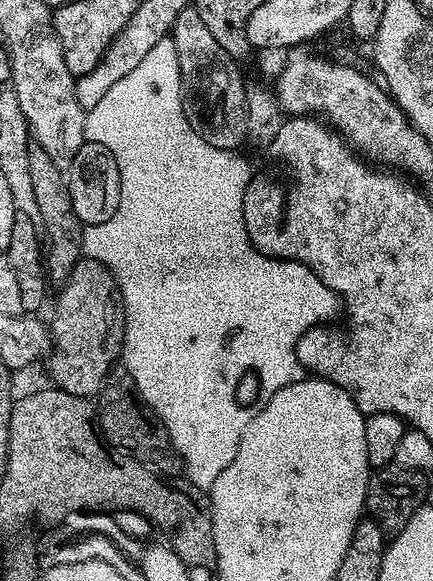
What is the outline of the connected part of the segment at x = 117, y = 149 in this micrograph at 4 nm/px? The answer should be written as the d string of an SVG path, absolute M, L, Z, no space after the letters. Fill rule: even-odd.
M167 38L156 42L156 46L152 46L152 51L141 60L140 66L135 66L125 78L120 78L120 82L116 82L116 86L112 86L112 90L108 90L108 94L104 94L104 98L100 98L100 102L96 102L96 106L88 109L86 112L86 138L89 143L103 144L112 154L112 158L116 158L121 190L120 206L108 218L108 222L87 224L83 227L83 257L88 260L99 260L114 276L114 281L118 284L118 293L122 295L122 309L126 315L126 329L124 330L120 353L121 363L134 380L134 387L137 388L140 399L157 414L162 425L168 430L174 443L174 449L177 450L178 457L182 459L184 476L187 476L196 487L209 490L216 482L216 478L220 474L224 474L224 470L228 470L232 458L236 458L236 450L240 446L240 442L236 442L234 445L234 434L220 432L220 430L212 432L212 428L210 428L212 424L208 424L208 420L206 422L202 420L200 398L198 398L200 396L198 376L200 376L200 372L204 372L202 362L210 362L210 360L218 362L216 360L216 358L220 358L218 354L226 348L228 350L230 348L234 348L234 350L244 348L244 350L240 350L240 354L242 352L252 354L250 360L252 360L253 365L257 365L257 369L262 369L262 378L265 381L266 389L275 392L284 386L294 384L297 380L303 379L304 376L304 369L298 360L296 351L298 340L309 328L325 325L330 322L326 320L332 319L337 312L339 315L340 301L338 295L328 286L324 286L324 282L320 282L316 273L308 270L308 266L304 266L300 261L276 260L273 256L265 256L250 243L250 235L246 233L242 207L244 206L246 187L250 185L252 167L250 168L249 162L244 157L238 156L242 154L237 151L217 148L204 142L204 138L200 138L198 131L190 125L190 118L182 108L182 62L178 59L178 48L174 45L173 39Z

